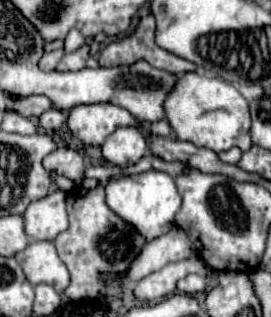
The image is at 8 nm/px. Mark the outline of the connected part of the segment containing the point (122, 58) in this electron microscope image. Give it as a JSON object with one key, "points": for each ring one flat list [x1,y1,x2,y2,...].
{"points":[[144,16,136,30,130,36,124,36,120,40,110,42,100,52,100,66,122,66,122,64,136,64,138,60,146,60,154,68,162,68,174,76,182,76,190,70,196,70,196,66,160,46,154,42,154,16]]}

